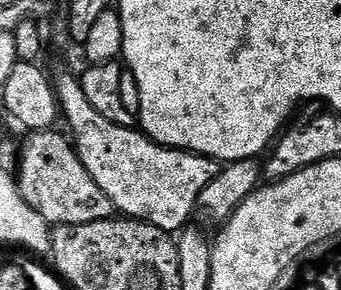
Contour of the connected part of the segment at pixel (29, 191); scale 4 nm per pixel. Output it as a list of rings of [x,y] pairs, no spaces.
[[[54,128],[35,130],[25,135],[22,163],[16,169],[18,187],[24,200],[28,200],[28,204],[32,204],[32,208],[36,208],[51,227],[88,224],[115,217],[112,200],[84,168],[73,141],[65,133],[57,134],[56,131]]]

